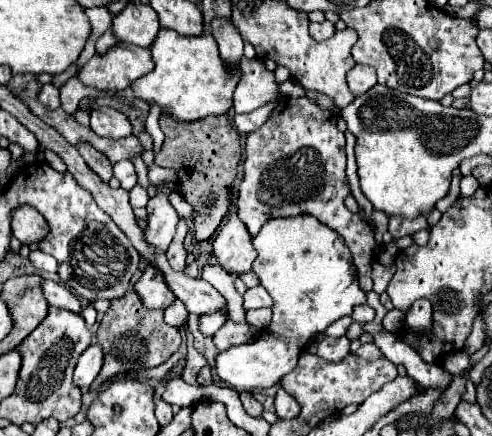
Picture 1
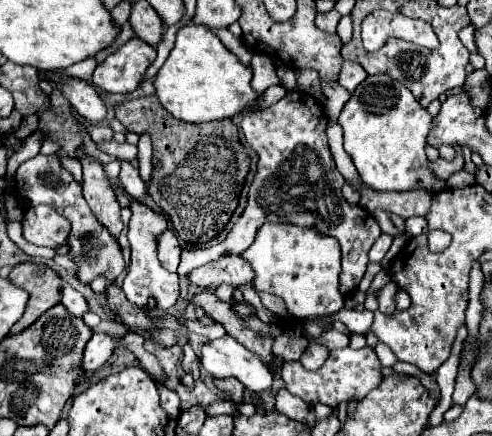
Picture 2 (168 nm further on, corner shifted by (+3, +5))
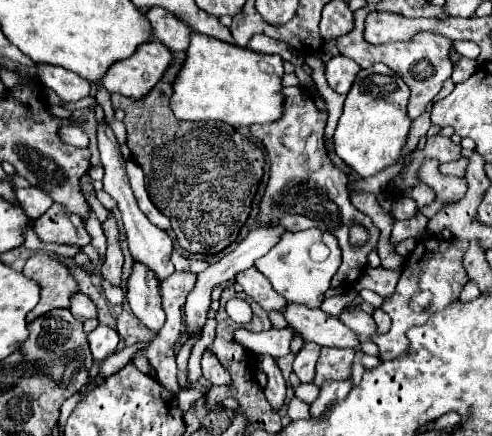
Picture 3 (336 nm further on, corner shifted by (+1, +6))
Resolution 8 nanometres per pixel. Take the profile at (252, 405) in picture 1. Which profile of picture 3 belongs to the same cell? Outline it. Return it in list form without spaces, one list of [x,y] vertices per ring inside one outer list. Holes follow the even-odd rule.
[[[204,352],[202,356],[202,376],[216,386],[230,386],[232,378],[226,372],[226,368],[218,362],[218,358],[214,358],[212,352]]]

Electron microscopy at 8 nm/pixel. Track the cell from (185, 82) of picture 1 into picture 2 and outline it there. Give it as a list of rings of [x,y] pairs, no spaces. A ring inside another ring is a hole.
[[[196,23],[184,25],[176,35],[176,45],[170,57],[156,75],[156,95],[162,107],[180,121],[204,123],[218,119],[232,119],[246,109],[258,111],[260,95],[252,89],[252,67],[244,67],[220,39]]]

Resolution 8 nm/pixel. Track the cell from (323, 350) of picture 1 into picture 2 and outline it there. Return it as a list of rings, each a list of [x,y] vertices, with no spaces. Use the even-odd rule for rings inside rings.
[[[312,343],[306,347],[306,351],[302,353],[300,357],[300,365],[308,371],[316,371],[324,365],[324,361],[328,359],[328,349],[324,345],[318,345],[318,343]]]

